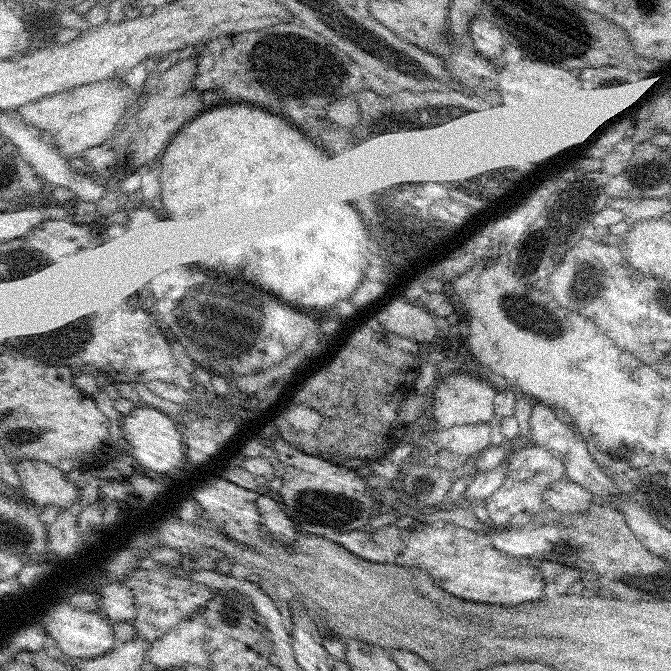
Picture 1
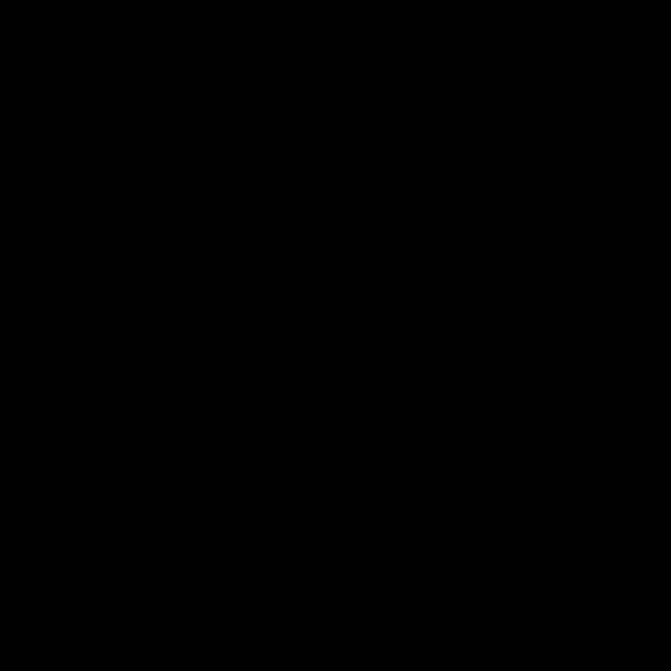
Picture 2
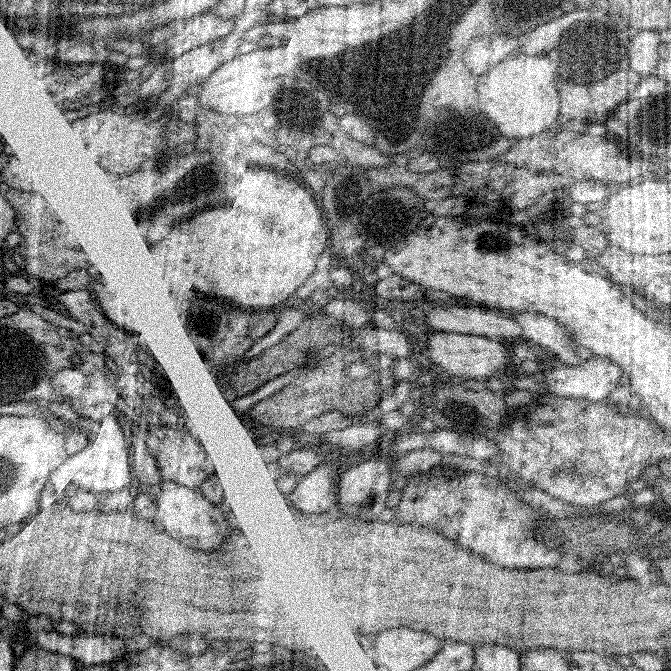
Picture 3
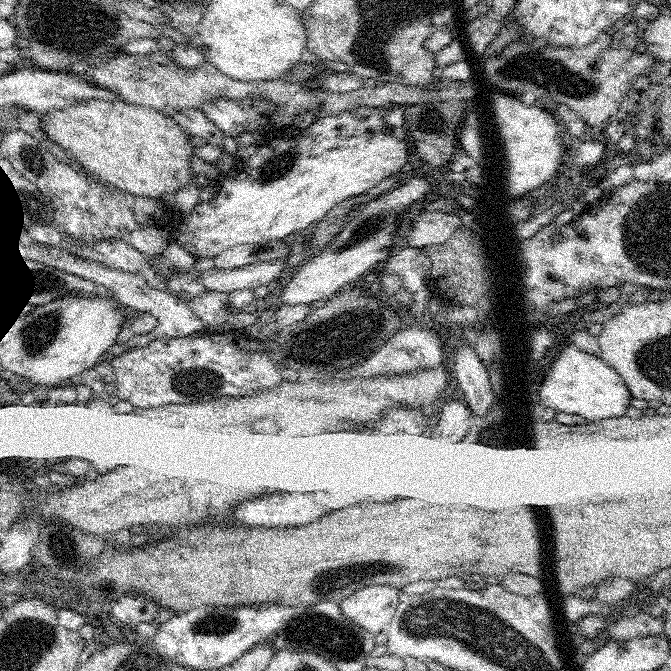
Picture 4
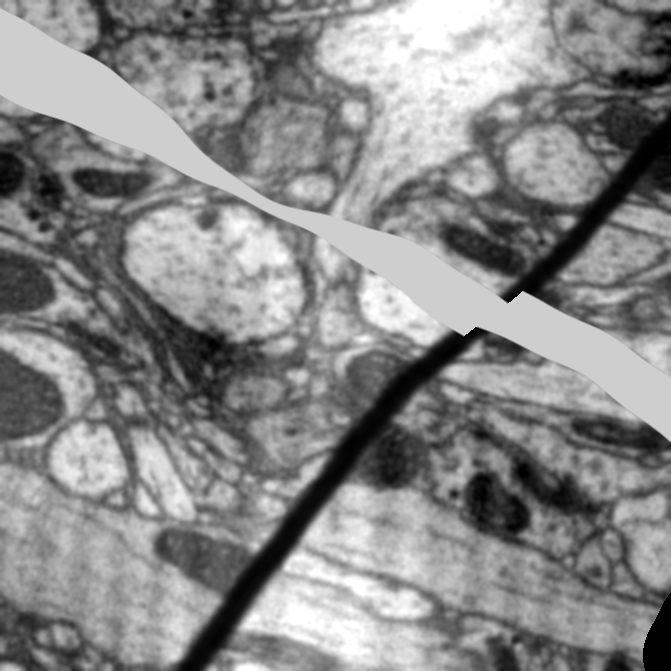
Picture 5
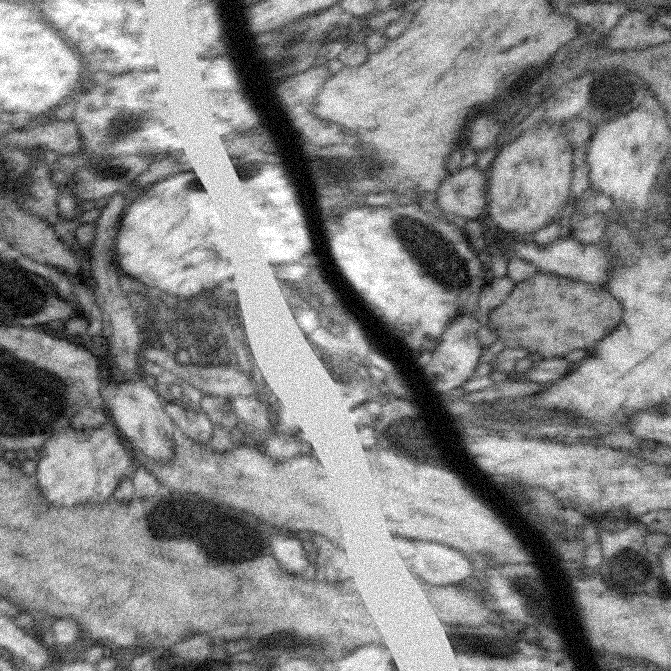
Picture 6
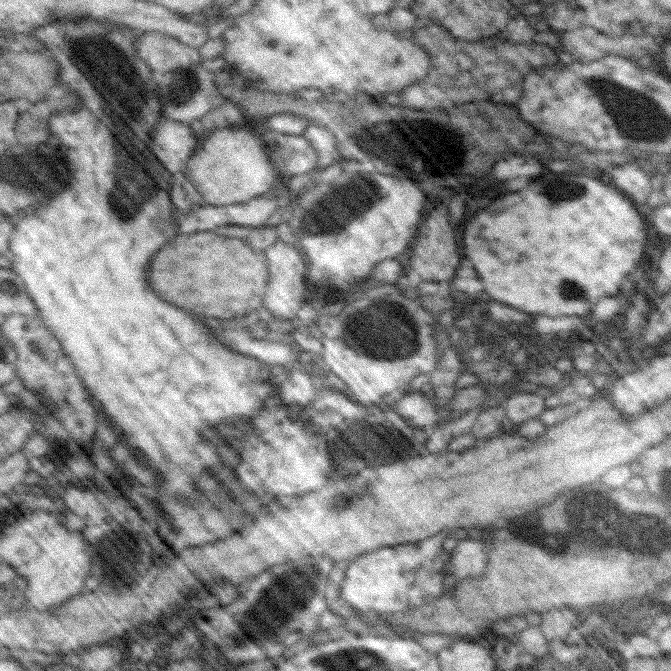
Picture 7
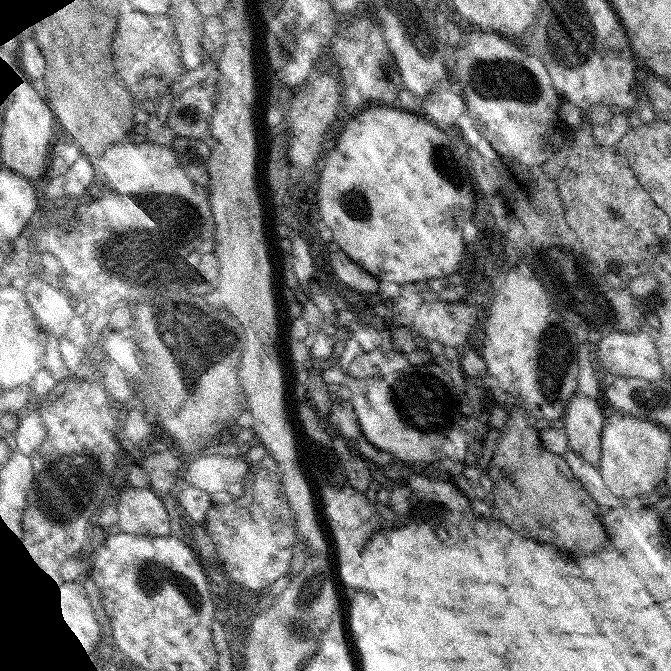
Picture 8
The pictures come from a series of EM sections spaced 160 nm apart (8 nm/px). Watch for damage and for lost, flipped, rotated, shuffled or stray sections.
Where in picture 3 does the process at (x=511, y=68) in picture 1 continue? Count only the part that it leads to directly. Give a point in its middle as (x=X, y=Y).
(x=522, y=94)

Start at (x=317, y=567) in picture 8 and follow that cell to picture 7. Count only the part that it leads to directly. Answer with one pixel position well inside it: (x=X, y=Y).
(x=281, y=607)

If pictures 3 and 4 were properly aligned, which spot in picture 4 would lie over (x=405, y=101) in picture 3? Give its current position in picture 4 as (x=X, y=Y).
(x=376, y=25)

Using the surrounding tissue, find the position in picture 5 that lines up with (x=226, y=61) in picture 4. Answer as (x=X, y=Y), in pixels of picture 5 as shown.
(x=577, y=187)

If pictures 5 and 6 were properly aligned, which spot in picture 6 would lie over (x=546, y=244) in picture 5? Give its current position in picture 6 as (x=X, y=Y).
(x=504, y=271)

